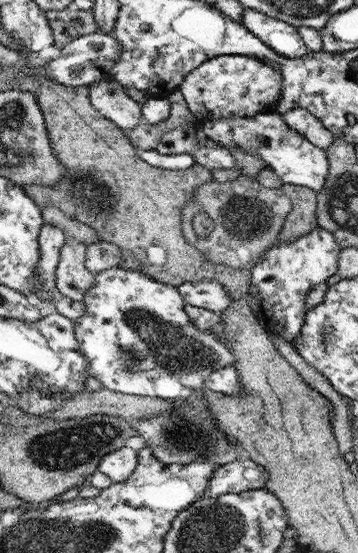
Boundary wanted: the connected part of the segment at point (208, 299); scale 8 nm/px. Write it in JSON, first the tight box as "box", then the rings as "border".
{"box":[177,281,233,313],"border":[[[196,281],[177,286],[180,293],[185,297],[186,304],[205,308],[214,313],[222,313],[233,302],[229,292],[216,281]]]}

